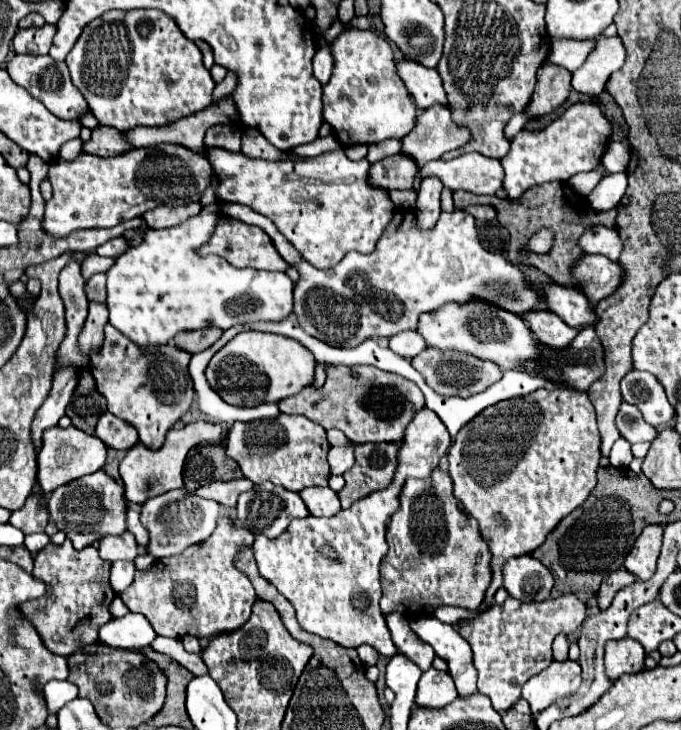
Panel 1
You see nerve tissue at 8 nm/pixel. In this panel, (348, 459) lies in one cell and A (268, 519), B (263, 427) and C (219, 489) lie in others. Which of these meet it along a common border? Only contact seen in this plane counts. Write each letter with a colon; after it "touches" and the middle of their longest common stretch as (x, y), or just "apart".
A: apart
B: touches (327, 461)
C: apart

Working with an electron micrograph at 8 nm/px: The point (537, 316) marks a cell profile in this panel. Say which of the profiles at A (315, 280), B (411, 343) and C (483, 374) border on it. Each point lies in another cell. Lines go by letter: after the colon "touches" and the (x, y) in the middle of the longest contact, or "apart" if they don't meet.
A: touches (527, 311)
B: apart
C: apart

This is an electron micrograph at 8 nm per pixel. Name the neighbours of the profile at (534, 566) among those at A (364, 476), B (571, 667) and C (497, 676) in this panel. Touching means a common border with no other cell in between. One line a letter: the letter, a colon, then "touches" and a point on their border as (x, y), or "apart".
A: apart
B: apart
C: touches (527, 601)

